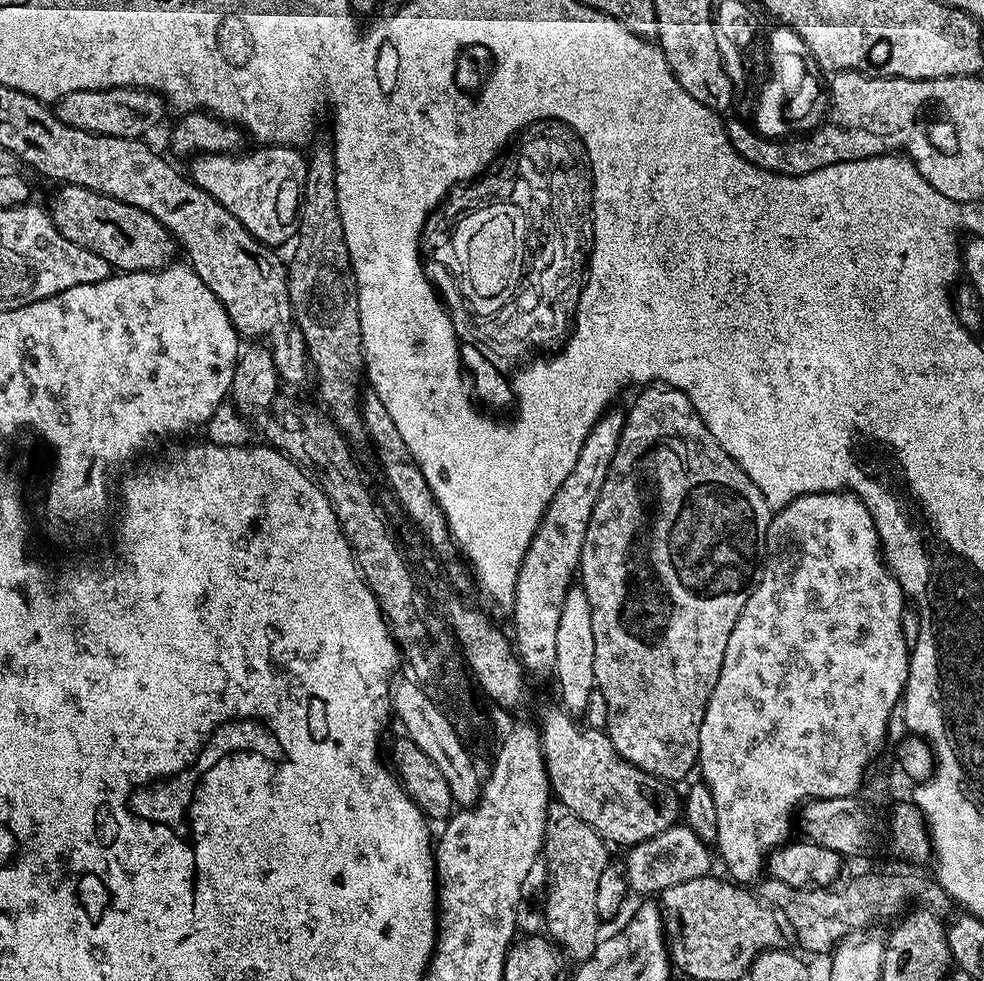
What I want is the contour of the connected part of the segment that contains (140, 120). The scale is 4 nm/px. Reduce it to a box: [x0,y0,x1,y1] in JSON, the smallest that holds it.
[55,88,166,140]

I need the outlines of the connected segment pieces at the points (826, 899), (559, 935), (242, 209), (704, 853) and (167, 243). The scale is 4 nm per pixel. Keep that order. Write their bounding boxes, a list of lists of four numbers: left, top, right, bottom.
[[755,872,950,953],[542,803,610,962],[186,146,308,246],[623,826,714,898],[46,184,177,273]]

